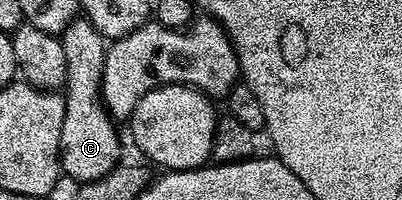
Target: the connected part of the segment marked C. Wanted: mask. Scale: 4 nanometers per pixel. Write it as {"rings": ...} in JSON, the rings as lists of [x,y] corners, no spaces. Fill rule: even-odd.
{"rings":[[[83,17],[73,19],[64,28],[59,40],[66,53],[60,166],[63,174],[76,179],[79,184],[89,183],[110,173],[110,169],[117,166],[121,158],[120,139],[116,136],[117,124],[100,97],[106,40],[98,33],[98,29],[94,29],[92,22]]]}

